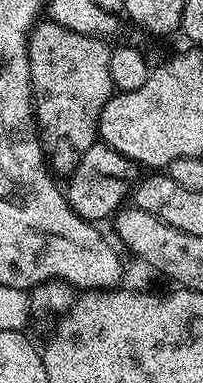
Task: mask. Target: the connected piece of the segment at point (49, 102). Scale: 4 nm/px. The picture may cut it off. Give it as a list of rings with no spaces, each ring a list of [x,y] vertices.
[[[49,20],[39,21],[30,33],[30,71],[32,72],[32,80],[34,81],[34,96],[36,102],[36,117],[38,119],[38,136],[42,140],[42,151],[46,154],[46,161],[59,175],[68,176],[76,168],[76,164],[80,164],[80,160],[84,160],[84,152],[88,152],[88,148],[92,148],[92,144],[99,141],[98,137],[98,121],[100,120],[100,112],[104,112],[104,104],[108,104],[108,100],[116,93],[112,84],[112,72],[108,72],[108,60],[110,59],[111,47],[105,46],[101,37],[93,38],[92,36],[80,36],[80,32],[72,32],[68,28],[64,28],[60,24]]]

